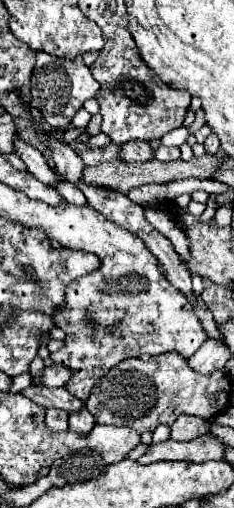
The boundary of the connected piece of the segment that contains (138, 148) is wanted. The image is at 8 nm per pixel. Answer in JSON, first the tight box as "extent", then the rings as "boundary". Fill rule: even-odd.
{"extent":[120,140,154,162],"boundary":[[[130,140],[120,146],[120,158],[126,162],[144,162],[154,158],[154,150],[144,140]]]}

